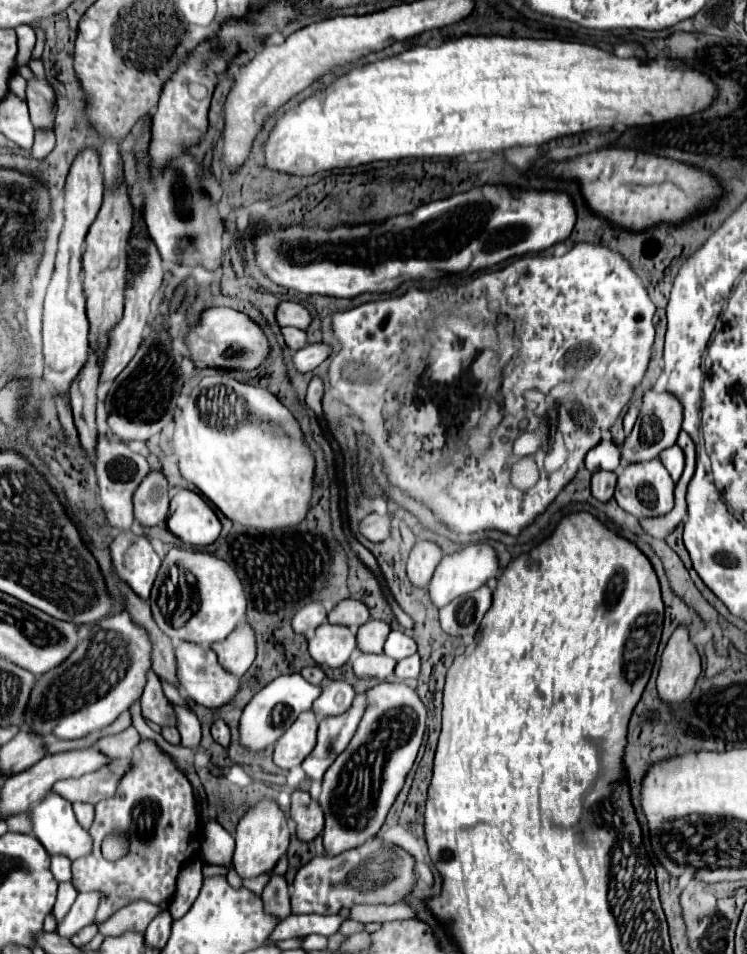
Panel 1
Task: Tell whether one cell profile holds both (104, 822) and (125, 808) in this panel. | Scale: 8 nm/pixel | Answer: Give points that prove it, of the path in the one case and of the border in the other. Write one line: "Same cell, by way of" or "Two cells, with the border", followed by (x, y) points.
Same cell, by way of (117, 821)

